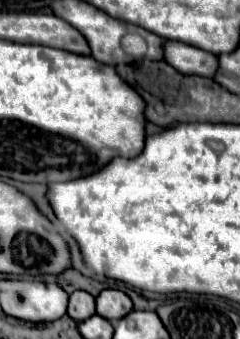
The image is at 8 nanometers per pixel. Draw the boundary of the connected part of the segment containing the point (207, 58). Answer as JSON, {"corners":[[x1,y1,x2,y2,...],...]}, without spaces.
{"corners":[[179,41,165,43,165,61,187,75,201,75,201,77,215,77,219,69,219,57,215,53,203,51,199,47,191,47]]}

